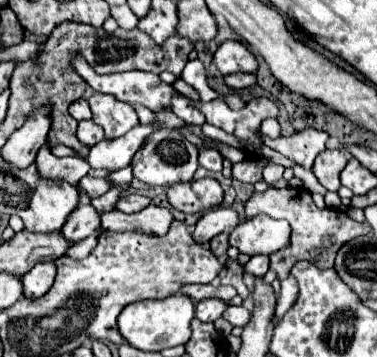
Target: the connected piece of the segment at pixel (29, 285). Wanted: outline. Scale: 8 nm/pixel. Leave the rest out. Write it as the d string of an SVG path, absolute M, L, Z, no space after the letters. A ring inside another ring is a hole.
M52 260L36 264L28 274L22 276L24 296L26 298L44 296L50 290L50 286L54 284L54 278L56 278L56 264Z

